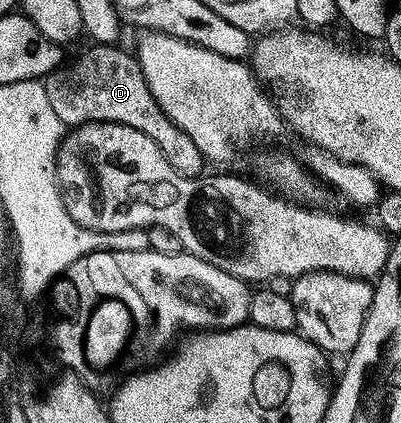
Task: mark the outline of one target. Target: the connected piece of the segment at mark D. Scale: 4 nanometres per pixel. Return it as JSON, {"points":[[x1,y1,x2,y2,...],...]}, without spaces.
{"points":[[94,43,89,47,91,49,84,50,75,61,67,60,44,78,48,103,52,105,52,111,60,115,63,125,73,127,89,121,107,121,136,127,136,131,144,131,144,135,148,135,148,139,160,147,168,163,172,163,180,175,203,176,204,159,196,143,192,143,192,139,188,139,188,135,184,135,184,131,180,131,180,127,176,127,176,123,164,115,152,91,148,91,148,83,138,65,137,56,118,49,117,44]]}

